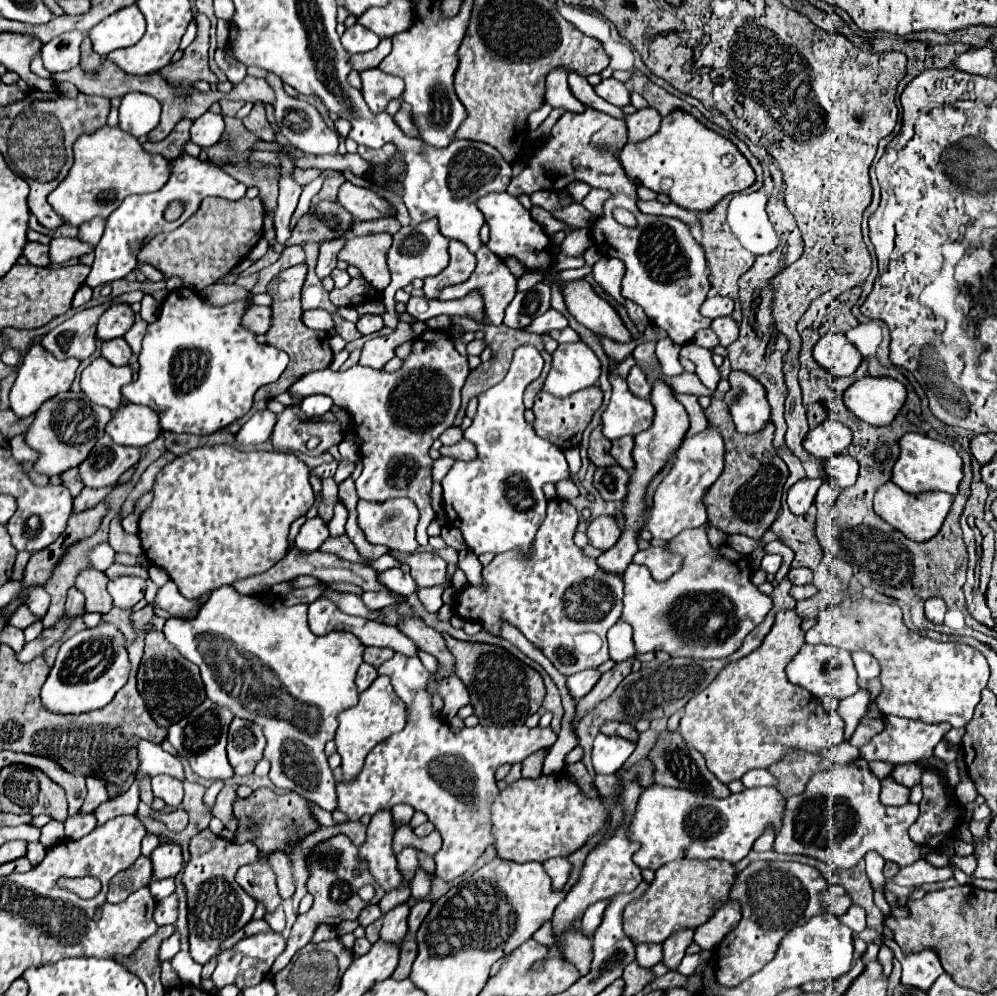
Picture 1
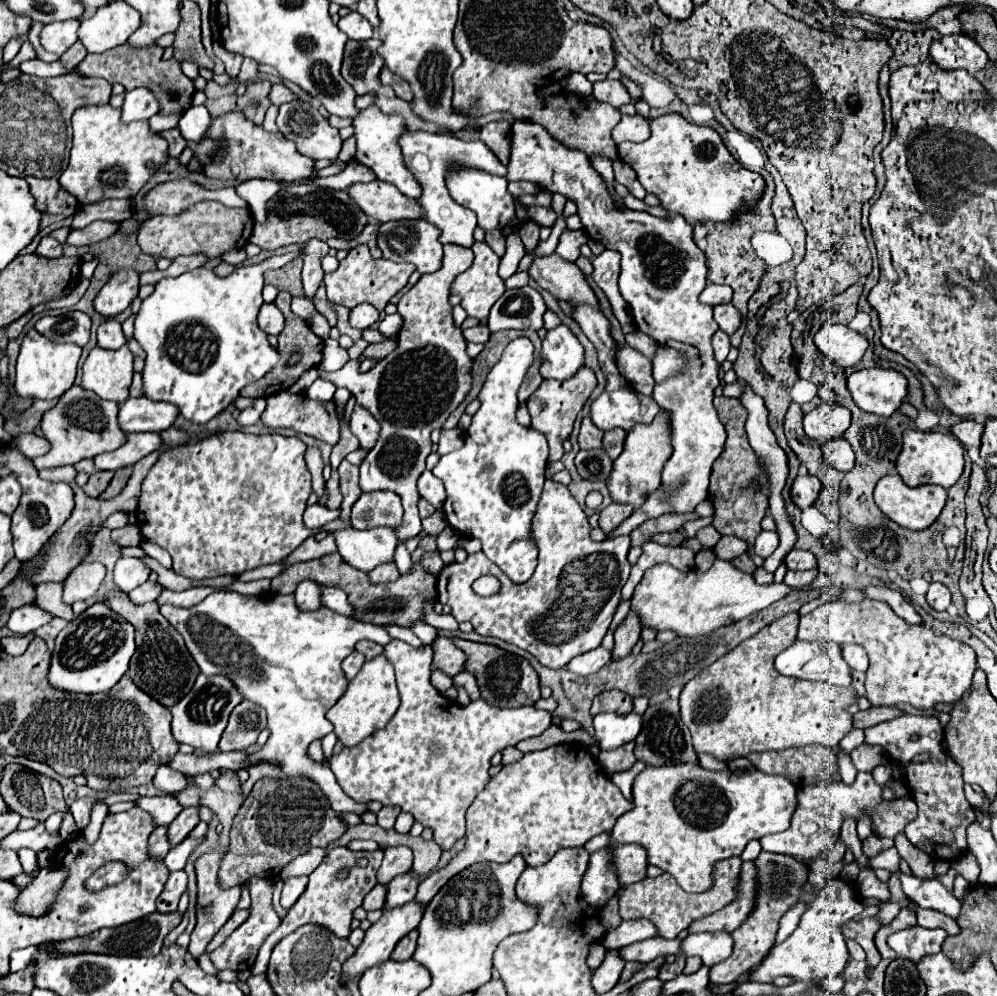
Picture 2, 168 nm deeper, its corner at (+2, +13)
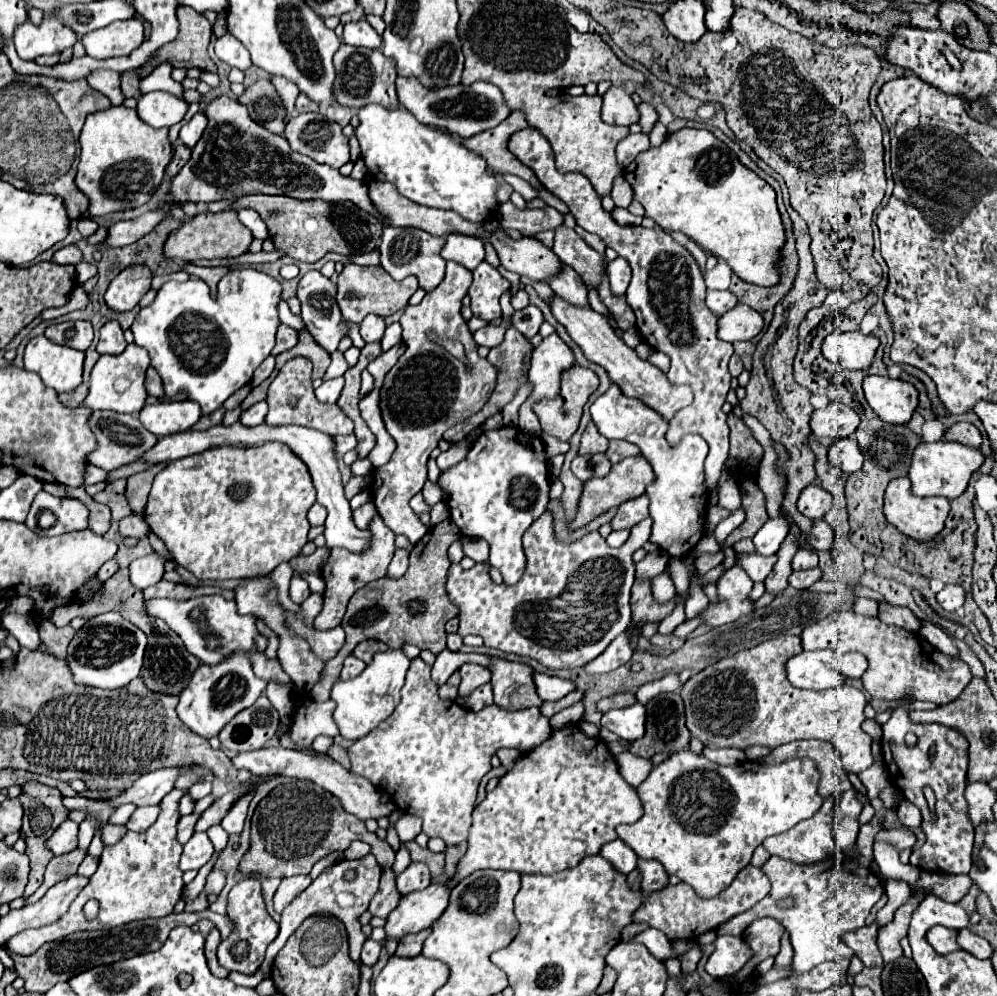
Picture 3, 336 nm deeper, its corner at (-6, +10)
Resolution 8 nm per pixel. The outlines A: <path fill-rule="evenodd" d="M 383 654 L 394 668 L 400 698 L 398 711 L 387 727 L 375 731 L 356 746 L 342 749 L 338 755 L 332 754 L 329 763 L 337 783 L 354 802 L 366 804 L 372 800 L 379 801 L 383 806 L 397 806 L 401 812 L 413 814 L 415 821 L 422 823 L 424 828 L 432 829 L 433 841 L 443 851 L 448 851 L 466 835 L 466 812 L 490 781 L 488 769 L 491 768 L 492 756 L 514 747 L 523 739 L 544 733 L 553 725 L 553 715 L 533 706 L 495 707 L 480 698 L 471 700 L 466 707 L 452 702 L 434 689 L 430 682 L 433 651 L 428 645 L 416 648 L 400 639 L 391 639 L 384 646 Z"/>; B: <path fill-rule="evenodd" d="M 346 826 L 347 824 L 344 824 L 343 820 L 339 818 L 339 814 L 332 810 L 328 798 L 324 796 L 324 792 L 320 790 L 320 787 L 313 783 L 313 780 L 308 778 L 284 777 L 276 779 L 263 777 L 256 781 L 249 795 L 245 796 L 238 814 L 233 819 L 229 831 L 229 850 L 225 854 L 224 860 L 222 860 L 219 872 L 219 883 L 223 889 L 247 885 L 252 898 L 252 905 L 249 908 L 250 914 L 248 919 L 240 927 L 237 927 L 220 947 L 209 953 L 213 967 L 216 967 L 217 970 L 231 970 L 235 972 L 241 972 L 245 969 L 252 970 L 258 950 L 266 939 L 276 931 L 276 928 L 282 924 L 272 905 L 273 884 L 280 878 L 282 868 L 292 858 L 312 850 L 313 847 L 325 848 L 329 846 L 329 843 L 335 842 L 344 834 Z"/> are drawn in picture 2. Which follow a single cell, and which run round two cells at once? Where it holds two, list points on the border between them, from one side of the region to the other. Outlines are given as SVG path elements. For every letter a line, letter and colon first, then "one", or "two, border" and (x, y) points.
A: one
B: two, border (277, 878), (253, 877), (247, 884)

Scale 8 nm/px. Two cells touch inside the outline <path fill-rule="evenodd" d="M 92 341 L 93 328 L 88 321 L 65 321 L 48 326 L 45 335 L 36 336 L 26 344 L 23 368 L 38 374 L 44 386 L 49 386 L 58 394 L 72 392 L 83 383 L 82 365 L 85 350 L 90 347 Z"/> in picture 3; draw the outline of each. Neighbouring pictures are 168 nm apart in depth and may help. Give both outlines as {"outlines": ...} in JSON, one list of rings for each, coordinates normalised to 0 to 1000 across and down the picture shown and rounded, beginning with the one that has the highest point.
{"outlines":[[[[65,322],[48,327],[45,337],[56,345],[85,353],[92,345],[93,329],[88,322]]],[[[39,336],[26,345],[23,369],[38,376],[44,388],[63,396],[72,394],[83,385],[84,358],[85,353],[56,345],[45,336]]]]}

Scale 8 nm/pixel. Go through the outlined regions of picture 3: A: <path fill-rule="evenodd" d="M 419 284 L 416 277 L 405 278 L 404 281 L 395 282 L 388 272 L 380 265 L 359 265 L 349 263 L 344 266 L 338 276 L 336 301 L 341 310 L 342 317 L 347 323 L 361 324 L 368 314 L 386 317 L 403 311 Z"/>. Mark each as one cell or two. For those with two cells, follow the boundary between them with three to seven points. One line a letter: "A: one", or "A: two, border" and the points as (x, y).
A: one

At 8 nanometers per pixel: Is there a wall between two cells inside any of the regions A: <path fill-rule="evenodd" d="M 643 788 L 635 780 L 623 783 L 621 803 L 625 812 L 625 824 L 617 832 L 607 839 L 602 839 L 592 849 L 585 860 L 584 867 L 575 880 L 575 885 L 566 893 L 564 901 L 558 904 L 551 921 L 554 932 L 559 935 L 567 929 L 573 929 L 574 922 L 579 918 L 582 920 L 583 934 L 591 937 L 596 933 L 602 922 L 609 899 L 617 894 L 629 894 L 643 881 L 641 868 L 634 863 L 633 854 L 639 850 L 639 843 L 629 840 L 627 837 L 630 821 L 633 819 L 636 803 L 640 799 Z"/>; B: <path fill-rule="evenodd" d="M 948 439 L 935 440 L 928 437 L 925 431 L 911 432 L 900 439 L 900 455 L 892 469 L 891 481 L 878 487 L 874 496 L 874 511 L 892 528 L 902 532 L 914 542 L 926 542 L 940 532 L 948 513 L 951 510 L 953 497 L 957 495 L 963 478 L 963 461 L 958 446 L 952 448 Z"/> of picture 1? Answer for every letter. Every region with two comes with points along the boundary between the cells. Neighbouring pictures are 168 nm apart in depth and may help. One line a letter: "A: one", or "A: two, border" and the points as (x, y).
A: two, border (608, 899), (599, 899), (590, 903), (585, 908), (582, 917)
B: two, border (890, 481), (893, 481), (903, 491), (911, 494), (938, 490), (953, 496)

